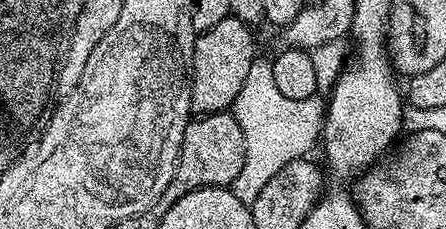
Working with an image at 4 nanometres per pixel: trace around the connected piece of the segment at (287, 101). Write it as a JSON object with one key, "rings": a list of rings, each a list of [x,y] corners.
{"rings":[[[266,59],[253,60],[242,90],[230,109],[238,126],[242,126],[242,138],[246,138],[246,162],[242,162],[242,171],[230,186],[232,193],[249,206],[262,194],[262,186],[295,160],[305,159],[312,147],[317,147],[324,131],[326,104],[319,95],[310,98],[286,98],[274,82],[274,70]]]}

